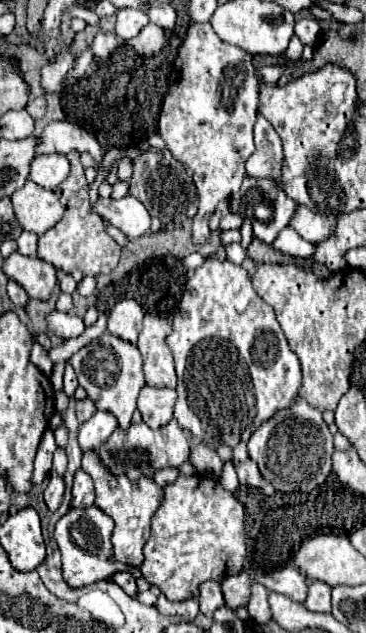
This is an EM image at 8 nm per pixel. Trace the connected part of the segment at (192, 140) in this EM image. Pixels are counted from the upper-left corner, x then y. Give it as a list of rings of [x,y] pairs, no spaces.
[[[192,23],[174,61],[170,91],[164,97],[158,133],[172,155],[194,173],[198,189],[198,213],[192,221],[192,243],[206,245],[210,239],[208,219],[218,203],[240,189],[246,175],[244,163],[254,151],[252,127],[258,109],[258,79],[252,55],[224,43],[210,23]]]

